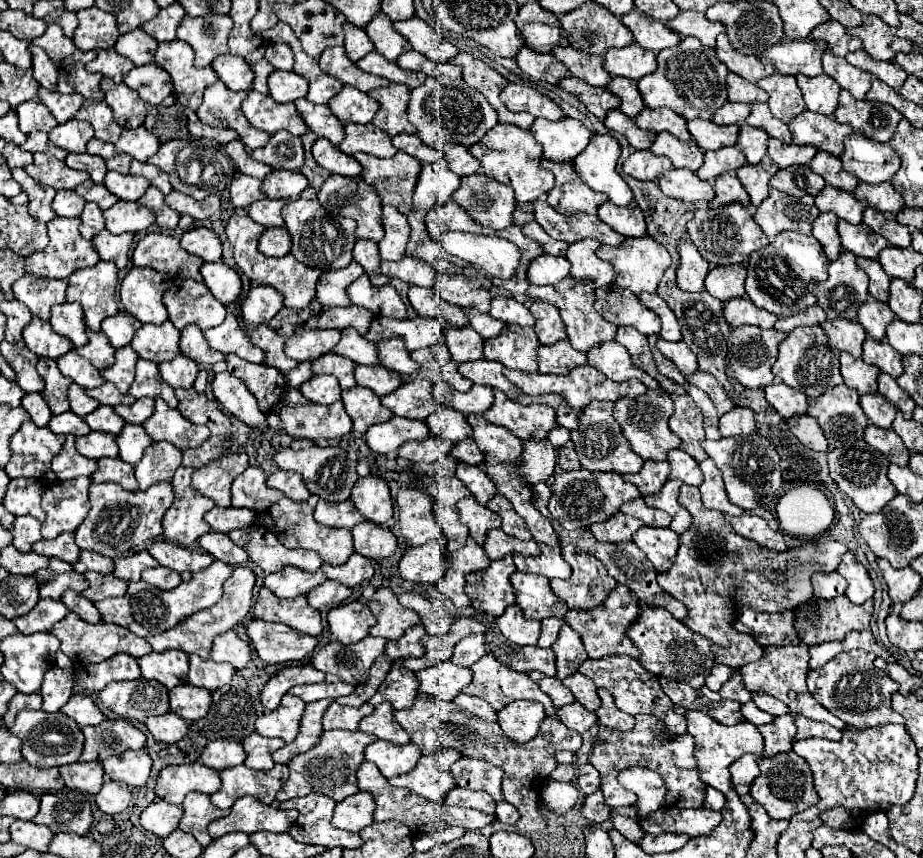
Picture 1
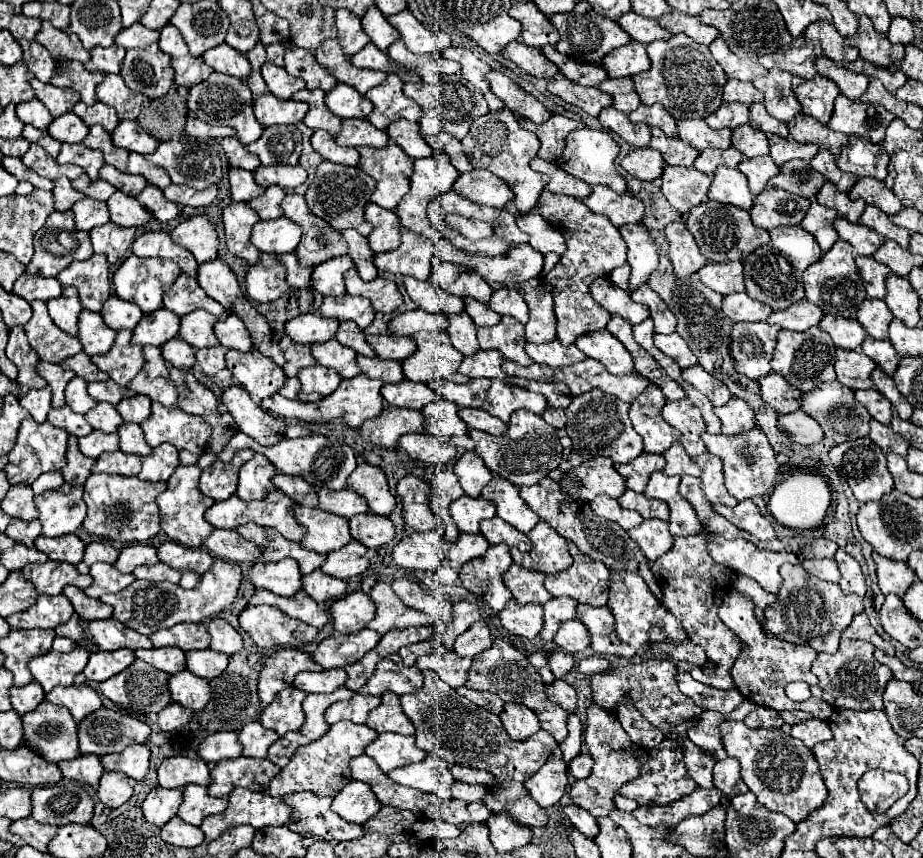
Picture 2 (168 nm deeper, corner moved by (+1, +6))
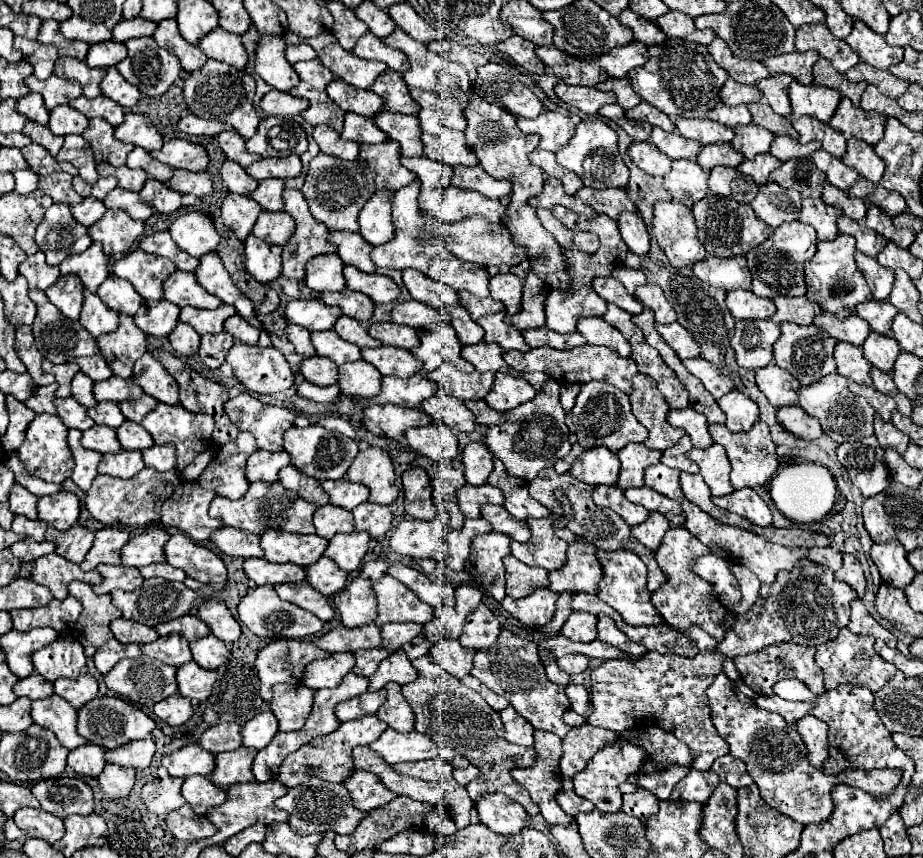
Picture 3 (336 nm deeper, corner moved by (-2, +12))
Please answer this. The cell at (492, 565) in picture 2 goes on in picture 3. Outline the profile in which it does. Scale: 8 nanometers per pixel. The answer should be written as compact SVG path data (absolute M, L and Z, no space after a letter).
M488 532L472 540L470 558L466 570L470 570L472 580L486 590L494 600L504 600L504 564L502 558L510 554L512 538L498 532Z

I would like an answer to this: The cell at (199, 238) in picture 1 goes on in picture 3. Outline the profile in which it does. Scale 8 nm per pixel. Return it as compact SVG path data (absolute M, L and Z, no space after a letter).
M188 212L176 218L170 226L170 234L184 252L196 258L214 252L220 242L212 220L200 212Z

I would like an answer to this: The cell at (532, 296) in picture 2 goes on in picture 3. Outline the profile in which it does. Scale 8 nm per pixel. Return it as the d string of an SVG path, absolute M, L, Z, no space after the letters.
M528 272L526 280L524 280L522 310L514 316L506 316L504 320L520 332L524 332L528 328L542 328L546 324L546 320L544 320L544 300L546 300L548 292L550 292L550 288L538 276Z

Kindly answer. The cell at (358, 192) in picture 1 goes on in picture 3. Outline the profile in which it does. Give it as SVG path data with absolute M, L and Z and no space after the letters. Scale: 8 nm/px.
M320 152L310 162L302 194L304 194L306 202L310 204L312 216L316 220L324 222L328 226L328 230L358 232L360 230L358 212L362 210L362 206L368 202L368 198L376 190L374 176L376 176L374 172L364 172L358 162L346 162L346 160Z

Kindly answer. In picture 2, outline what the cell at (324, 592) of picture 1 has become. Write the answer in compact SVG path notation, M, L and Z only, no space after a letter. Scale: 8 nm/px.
M315 570L313 574L303 576L303 590L315 600L315 602L327 602L337 600L347 592L347 582L339 578L325 576L321 570Z

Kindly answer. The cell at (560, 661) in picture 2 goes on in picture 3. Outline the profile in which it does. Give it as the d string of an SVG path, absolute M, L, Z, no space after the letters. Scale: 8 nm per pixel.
M568 654L568 656L560 658L560 668L564 672L568 672L570 676L584 672L588 666L590 666L590 658L582 656L582 654Z

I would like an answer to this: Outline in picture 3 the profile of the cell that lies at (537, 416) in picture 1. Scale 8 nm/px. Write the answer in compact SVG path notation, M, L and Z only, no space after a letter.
M496 374L492 390L484 400L488 402L490 408L508 412L518 404L532 400L534 396L536 396L536 390L532 388L532 384L524 382L522 378L514 378L510 374Z

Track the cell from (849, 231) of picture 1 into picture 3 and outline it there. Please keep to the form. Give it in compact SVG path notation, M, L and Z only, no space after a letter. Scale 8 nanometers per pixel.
M840 216L838 220L838 232L842 234L850 234L856 238L856 248L866 254L866 256L876 256L882 252L882 248L886 246L886 240L882 236L878 236L876 232L872 232L864 222L854 222L848 216Z

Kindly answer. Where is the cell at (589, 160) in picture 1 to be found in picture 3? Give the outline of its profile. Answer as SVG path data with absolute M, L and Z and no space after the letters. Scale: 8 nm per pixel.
M588 120L576 126L576 134L572 140L556 152L556 160L560 166L576 172L584 186L606 190L606 188L624 188L628 182L628 166L618 154L618 136L616 132L602 120Z

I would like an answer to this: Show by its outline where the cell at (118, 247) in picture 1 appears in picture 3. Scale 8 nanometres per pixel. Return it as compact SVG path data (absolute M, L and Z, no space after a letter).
M106 210L106 214L88 228L92 240L102 242L104 254L128 252L144 234L144 222L132 220L124 210Z

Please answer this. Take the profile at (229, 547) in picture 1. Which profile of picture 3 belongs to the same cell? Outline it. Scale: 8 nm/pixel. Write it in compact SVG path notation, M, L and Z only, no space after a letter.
M224 526L216 532L212 532L210 540L228 556L240 556L240 558L260 558L260 556L264 556L264 552L260 548L260 536L234 530L230 526Z

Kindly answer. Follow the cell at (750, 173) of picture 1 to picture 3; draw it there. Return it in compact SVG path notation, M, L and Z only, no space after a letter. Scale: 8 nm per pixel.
M760 154L760 156L752 158L752 160L744 160L736 170L740 170L746 176L750 176L758 186L762 186L762 184L768 182L770 172L780 168L780 164L782 162L776 160L772 154Z

